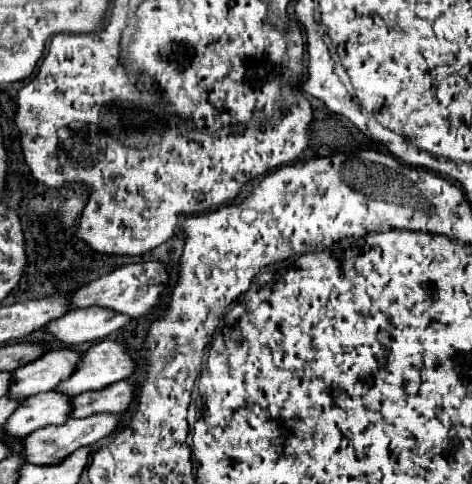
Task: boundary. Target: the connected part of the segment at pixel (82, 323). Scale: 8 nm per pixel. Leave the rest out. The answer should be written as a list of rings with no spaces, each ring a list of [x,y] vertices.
[[[100,307],[68,311],[58,319],[52,319],[44,329],[56,341],[74,347],[88,341],[104,339],[130,321],[128,315],[112,315],[112,311],[100,311]]]

